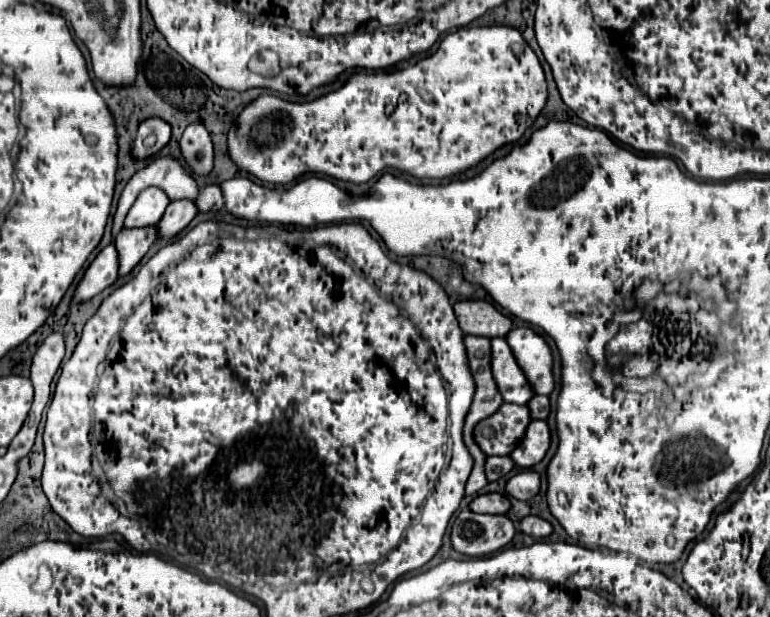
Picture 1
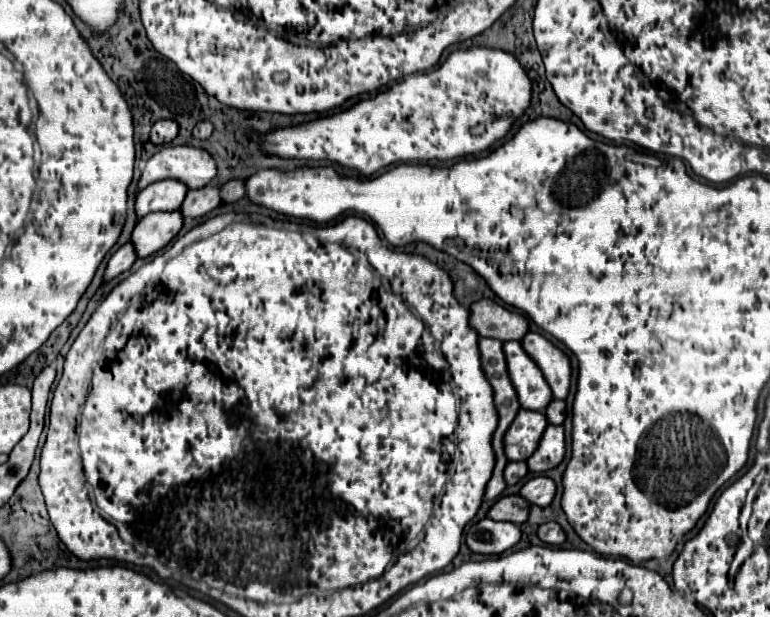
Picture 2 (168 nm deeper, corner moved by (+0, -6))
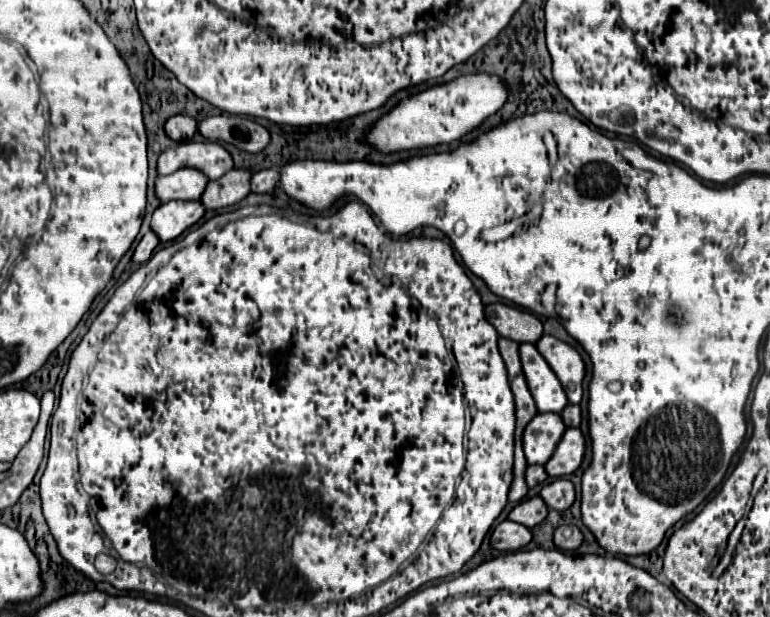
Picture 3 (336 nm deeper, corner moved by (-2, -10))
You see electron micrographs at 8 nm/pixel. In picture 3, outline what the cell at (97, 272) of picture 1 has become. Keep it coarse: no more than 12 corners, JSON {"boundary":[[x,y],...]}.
{"boundary":[[149,231],[139,241],[133,261],[145,263],[153,249],[159,245],[159,237]]}

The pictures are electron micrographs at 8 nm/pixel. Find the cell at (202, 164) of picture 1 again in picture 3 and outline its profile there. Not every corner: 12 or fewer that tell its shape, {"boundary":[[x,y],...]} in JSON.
{"boundary":[[237,115],[207,117],[199,133],[249,153],[271,139],[263,125]]}

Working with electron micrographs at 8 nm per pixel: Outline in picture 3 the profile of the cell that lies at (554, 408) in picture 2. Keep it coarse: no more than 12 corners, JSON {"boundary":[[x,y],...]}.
{"boundary":[[567,405],[561,413],[567,427],[581,425],[581,407]]}

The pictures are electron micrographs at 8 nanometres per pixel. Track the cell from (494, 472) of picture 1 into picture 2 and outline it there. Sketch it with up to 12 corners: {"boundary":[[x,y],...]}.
{"boundary":[[525,461],[507,463],[503,479],[519,483],[529,471]]}

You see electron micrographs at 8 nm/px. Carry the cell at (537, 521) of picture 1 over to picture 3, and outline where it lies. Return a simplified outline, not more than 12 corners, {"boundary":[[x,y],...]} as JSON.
{"boundary":[[563,525],[553,541],[563,551],[575,551],[583,533],[575,525]]}

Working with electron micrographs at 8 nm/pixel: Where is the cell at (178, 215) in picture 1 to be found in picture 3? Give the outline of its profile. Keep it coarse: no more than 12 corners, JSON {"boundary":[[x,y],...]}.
{"boundary":[[231,169],[209,183],[207,209],[239,203],[251,191],[251,173]]}

